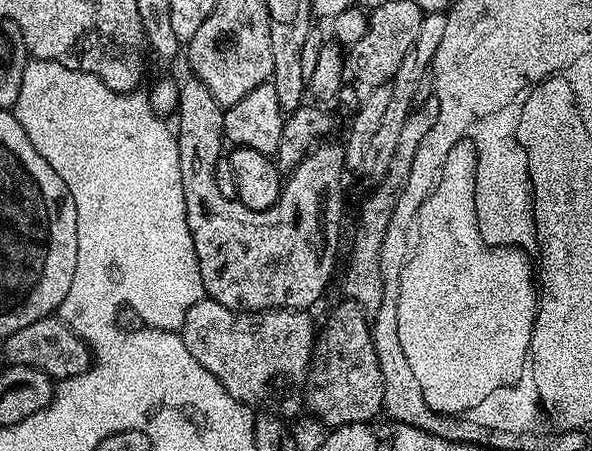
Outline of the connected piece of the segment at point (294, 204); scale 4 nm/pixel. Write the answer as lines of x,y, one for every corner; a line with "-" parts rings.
188,77
185,83
184,81
181,82
179,90
178,118
180,117
180,124
175,124
174,127
176,144
178,145
178,169
182,169
182,197
186,201
186,221
188,222
190,233
193,235
194,252
197,254
198,269
201,270
205,296
218,301
222,305
226,305
233,313
263,313
265,311
279,311
281,309
289,311
312,309
312,306
323,297
324,290
327,289
328,282
332,279
332,270
336,267
336,254
340,251
340,222
344,219
344,183
340,180
340,171
343,172
345,170
343,146
339,142
337,144
324,143
328,141
317,142
309,150
308,154
304,156
302,162
283,180
280,196
274,206
265,211
246,209
246,205
242,205
239,199
222,197
222,193
218,190
218,181
214,181
216,160
225,154
224,147
226,148
226,140
224,138
225,108
221,107
218,101
214,101
214,97
206,89
206,85
202,85
202,81
195,77

